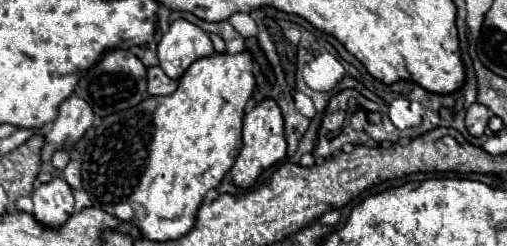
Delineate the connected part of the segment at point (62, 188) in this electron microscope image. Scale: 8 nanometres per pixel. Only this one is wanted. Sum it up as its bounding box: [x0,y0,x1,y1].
[32,179,74,229]

